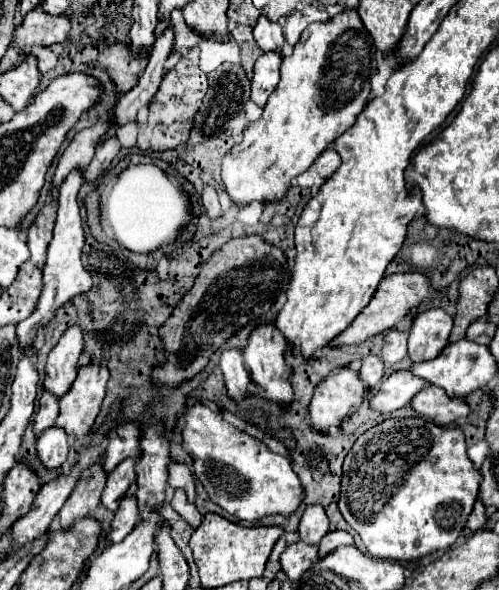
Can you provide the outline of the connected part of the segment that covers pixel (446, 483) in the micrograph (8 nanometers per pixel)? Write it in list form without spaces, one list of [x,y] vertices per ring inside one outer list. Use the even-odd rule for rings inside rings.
[[[422,417],[384,419],[362,433],[344,461],[340,513],[362,537],[368,553],[376,559],[410,561],[426,553],[448,549],[460,537],[480,491],[480,471],[466,455],[460,427],[438,427]]]

